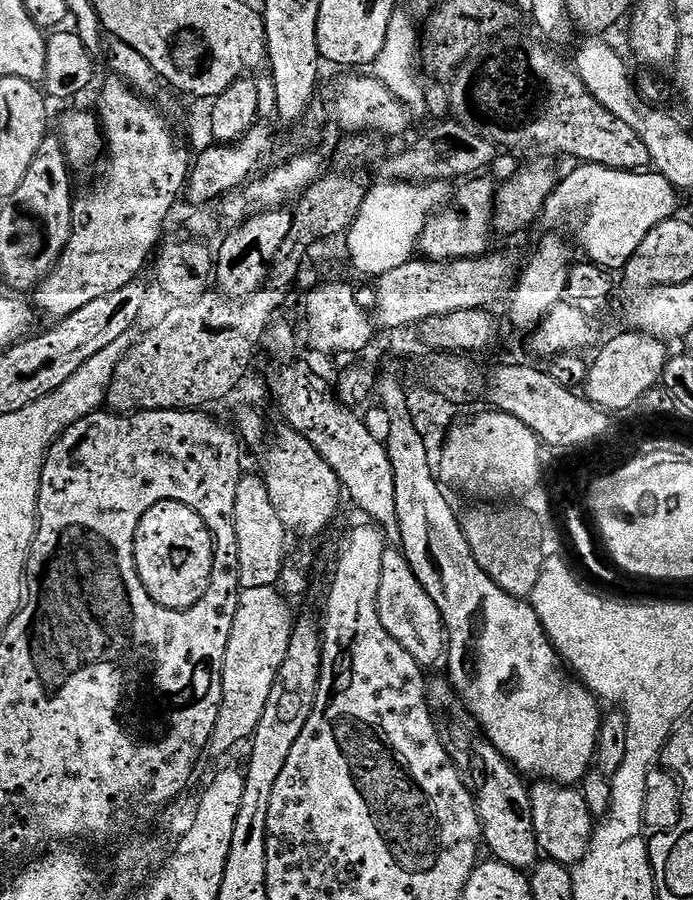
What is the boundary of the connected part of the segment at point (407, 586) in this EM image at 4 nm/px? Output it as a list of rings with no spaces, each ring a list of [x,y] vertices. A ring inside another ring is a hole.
[[[385,551],[382,562],[382,578],[378,592],[377,610],[380,620],[391,619],[392,630],[389,633],[396,641],[403,643],[407,650],[414,650],[420,658],[417,661],[423,668],[430,668],[443,659],[446,650],[446,629],[441,612],[433,600],[426,595],[416,575],[410,570],[408,559],[403,551]]]

